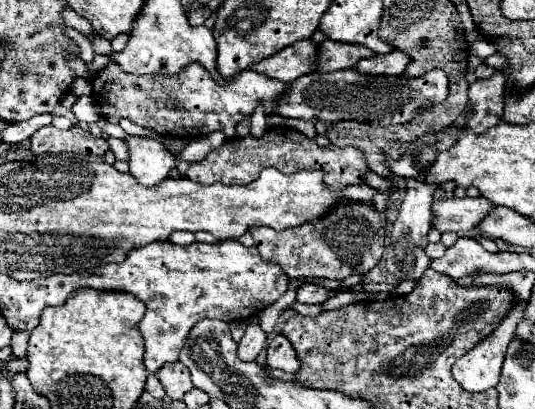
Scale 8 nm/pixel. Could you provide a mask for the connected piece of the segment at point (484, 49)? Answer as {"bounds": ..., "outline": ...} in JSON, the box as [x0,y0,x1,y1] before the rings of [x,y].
{"bounds":[470,41,496,59],"outline":[[[476,41],[470,49],[472,49],[474,55],[478,55],[478,57],[482,57],[482,59],[496,53],[496,47],[492,47],[492,43],[488,43],[488,41]]]}

